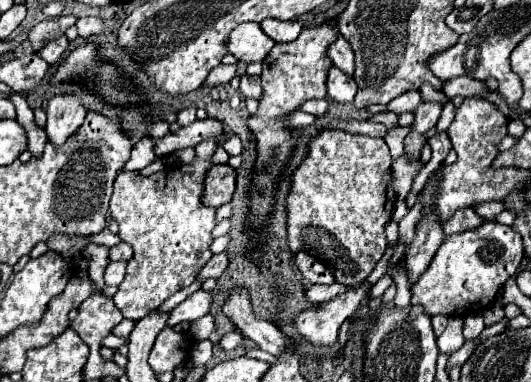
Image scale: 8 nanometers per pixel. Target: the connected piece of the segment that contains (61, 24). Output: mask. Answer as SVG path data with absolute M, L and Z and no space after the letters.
M58 16L58 18L50 18L50 20L42 20L40 24L36 24L32 30L30 30L30 36L28 40L32 42L32 48L38 50L42 48L48 40L56 38L56 36L62 36L66 32L66 28L74 26L76 24L76 18L74 16Z

